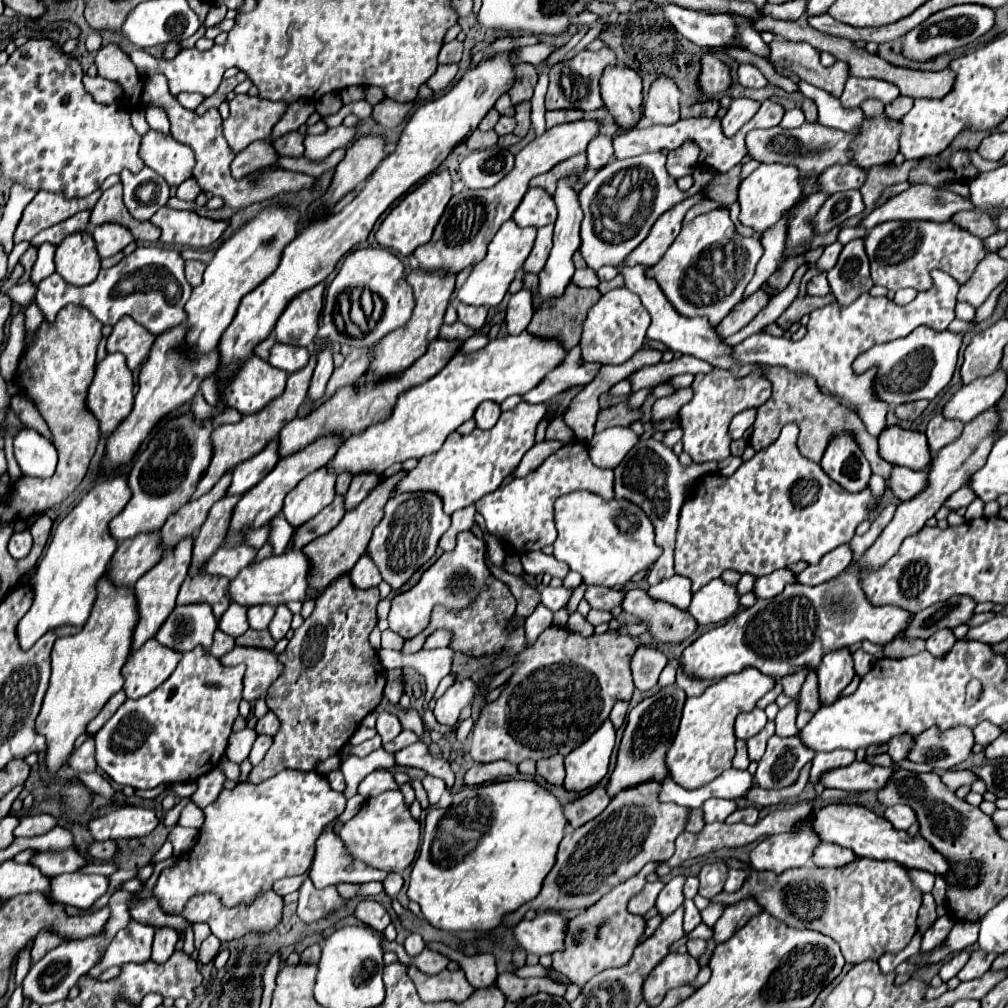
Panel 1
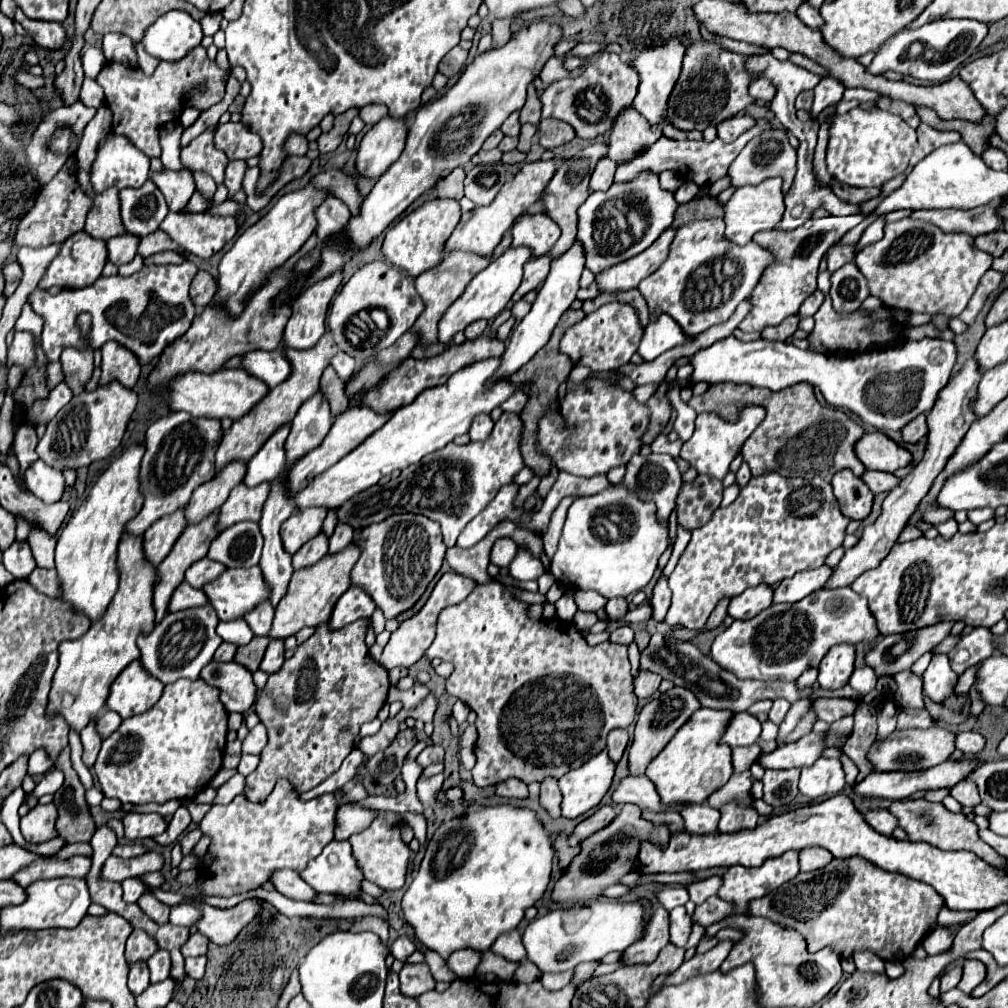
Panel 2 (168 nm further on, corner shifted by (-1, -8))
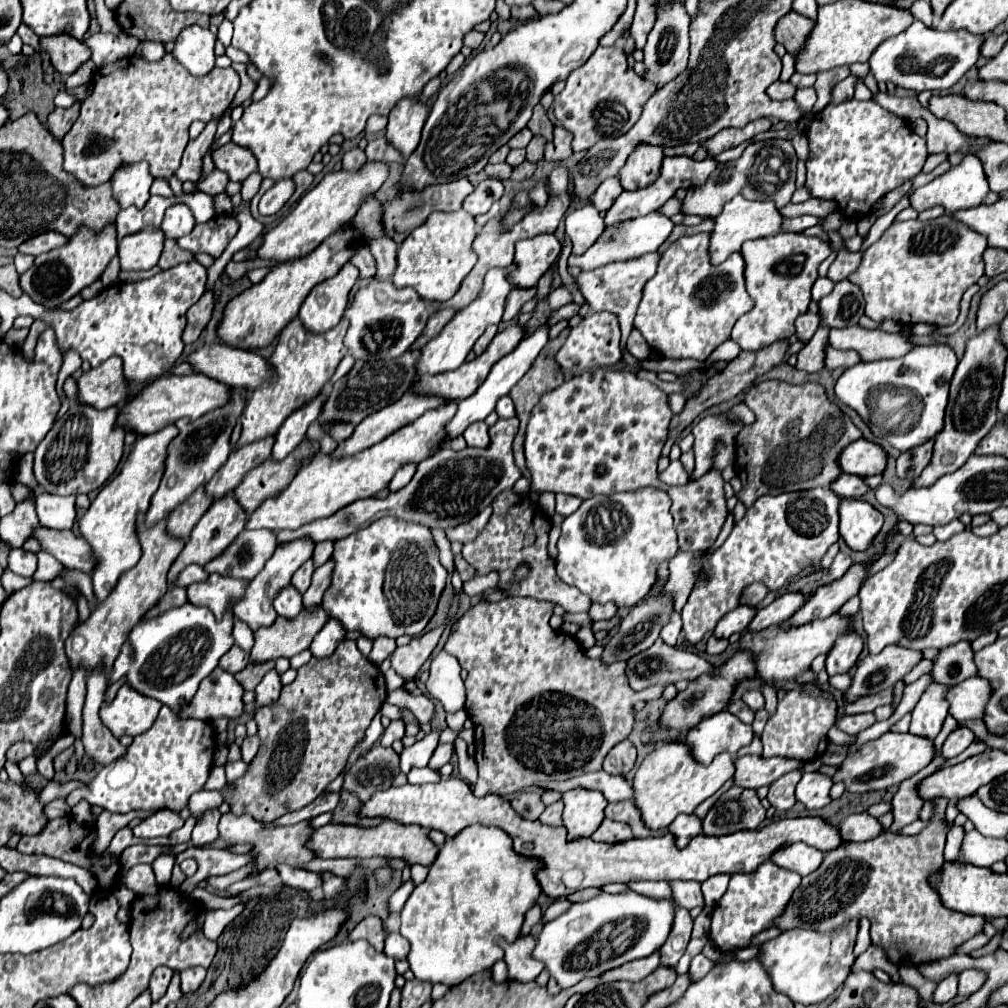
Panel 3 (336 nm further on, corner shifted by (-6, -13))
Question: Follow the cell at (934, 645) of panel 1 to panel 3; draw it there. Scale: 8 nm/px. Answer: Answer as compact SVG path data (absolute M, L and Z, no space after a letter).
M932 683L922 699L918 701L918 705L912 711L912 725L910 725L910 733L918 735L918 737L936 737L944 725L944 719L948 715L948 707L946 707L946 699L942 699L942 695L946 695L950 687L938 687L936 683Z

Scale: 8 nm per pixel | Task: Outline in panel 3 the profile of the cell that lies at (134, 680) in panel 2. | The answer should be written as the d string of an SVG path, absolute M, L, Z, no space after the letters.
M120 687L114 701L102 705L100 719L116 739L122 735L136 737L152 727L160 707L162 703L156 699L146 699L146 695L130 691L130 687Z

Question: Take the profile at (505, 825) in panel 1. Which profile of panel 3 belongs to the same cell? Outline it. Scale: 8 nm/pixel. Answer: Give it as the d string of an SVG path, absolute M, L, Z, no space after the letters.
M470 825L466 831L460 831L456 837L448 839L440 849L438 859L430 867L426 881L412 891L400 913L400 935L404 935L412 945L406 961L414 977L432 985L444 983L454 987L474 973L490 969L496 961L504 959L504 949L498 947L496 941L502 937L508 943L514 943L520 937L524 915L540 895L536 881L538 867L540 863L536 859L516 855L512 849L512 839L498 827Z

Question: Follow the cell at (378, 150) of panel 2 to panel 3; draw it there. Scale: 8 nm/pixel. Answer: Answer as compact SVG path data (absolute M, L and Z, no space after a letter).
M406 97L390 111L386 139L404 157L410 157L410 153L418 147L420 131L424 127L428 111L430 111L430 107L426 103L422 103L420 97L412 97L412 99Z

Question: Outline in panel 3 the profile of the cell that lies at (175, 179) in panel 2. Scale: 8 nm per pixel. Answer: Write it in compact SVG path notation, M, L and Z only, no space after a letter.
M178 203L166 211L164 221L162 221L162 231L168 239L180 239L180 237L188 235L194 229L194 225L196 225L196 221L194 221L192 211L186 205Z

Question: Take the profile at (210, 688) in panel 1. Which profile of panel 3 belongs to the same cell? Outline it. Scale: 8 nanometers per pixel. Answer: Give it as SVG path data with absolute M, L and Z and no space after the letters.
M162 707L154 725L146 733L134 737L128 753L102 767L92 781L74 789L66 797L66 803L74 807L80 801L86 801L92 807L98 805L110 813L128 813L132 809L172 809L178 813L186 807L190 795L204 787L212 769L214 745L214 729L210 723L178 719L178 715L170 715L170 711Z

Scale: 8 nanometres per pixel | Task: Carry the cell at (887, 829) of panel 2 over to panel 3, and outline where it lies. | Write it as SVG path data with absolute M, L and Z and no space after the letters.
M856 813L856 815L848 815L838 825L838 831L842 841L870 841L874 835L882 831L882 827L868 813Z

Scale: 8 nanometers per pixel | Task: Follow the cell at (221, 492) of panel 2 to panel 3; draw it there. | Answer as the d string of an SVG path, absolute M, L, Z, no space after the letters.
M274 435L260 439L258 443L248 443L240 449L234 449L230 453L228 461L210 479L210 483L206 483L208 495L212 495L214 499L220 499L228 491L236 489L242 483L246 471L258 467L262 461L266 461L270 457L272 445L274 445Z

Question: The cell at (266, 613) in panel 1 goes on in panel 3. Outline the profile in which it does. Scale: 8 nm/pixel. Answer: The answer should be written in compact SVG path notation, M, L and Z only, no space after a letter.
M290 543L290 547L278 547L274 551L274 555L266 561L264 569L248 583L246 587L246 593L238 599L238 603L234 605L234 615L236 619L248 623L248 627L252 631L260 629L260 627L268 627L276 621L276 611L272 607L272 601L276 599L276 595L282 591L282 587L288 587L290 585L290 579L294 575L294 571L306 563L310 557L312 557L312 549L314 549L314 543Z

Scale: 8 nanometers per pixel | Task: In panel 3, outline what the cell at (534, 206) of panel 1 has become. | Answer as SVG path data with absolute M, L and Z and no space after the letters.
M536 235L532 239L524 239L524 241L518 241L516 243L516 249L514 249L514 265L516 269L508 273L508 279L510 279L510 285L512 287L536 287L540 277L550 269L550 265L556 261L560 253L560 243L554 235Z

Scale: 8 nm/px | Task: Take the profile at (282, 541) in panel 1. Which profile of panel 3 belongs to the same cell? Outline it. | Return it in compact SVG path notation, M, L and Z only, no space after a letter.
M290 585L278 599L274 599L274 609L284 619L294 619L302 611L302 595Z

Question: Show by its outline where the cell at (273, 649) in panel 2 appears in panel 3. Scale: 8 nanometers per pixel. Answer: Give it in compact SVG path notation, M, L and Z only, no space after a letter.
M276 669L270 675L264 675L260 685L254 689L254 693L256 693L256 709L276 703L278 697L280 697L280 689L282 689L282 685L280 685L280 675L276 673Z

